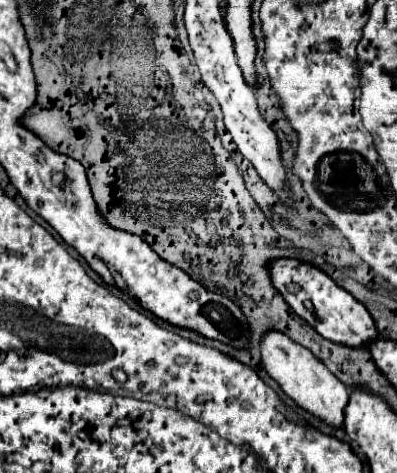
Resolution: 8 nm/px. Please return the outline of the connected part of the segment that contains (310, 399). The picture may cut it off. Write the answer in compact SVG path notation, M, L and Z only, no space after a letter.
M270 330L262 338L262 362L266 372L280 384L284 394L290 396L300 408L314 414L328 426L342 426L350 392L346 390L346 386L342 386L342 382L338 382L338 378L334 378L334 374L330 374L330 370L326 370L326 366L318 358L314 358L314 354L310 354L310 350L298 346L286 334Z

